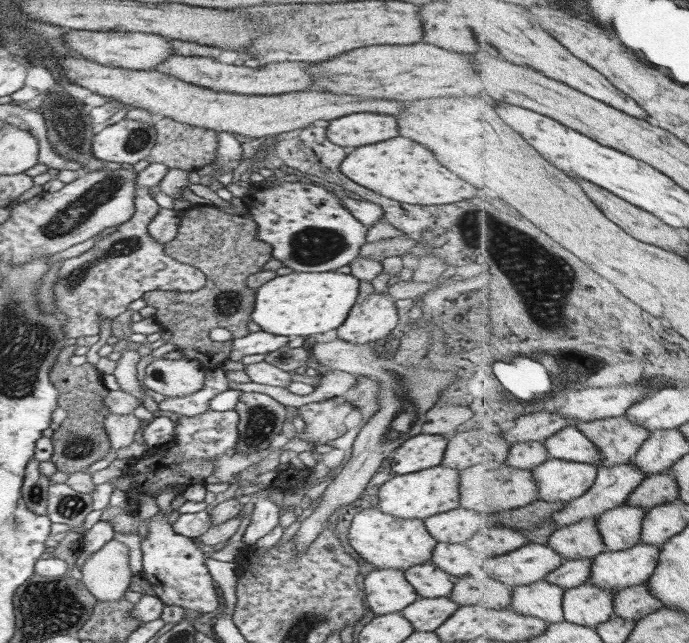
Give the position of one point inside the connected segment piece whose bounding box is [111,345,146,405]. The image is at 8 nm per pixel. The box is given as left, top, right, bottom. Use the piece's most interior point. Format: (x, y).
(124, 367)

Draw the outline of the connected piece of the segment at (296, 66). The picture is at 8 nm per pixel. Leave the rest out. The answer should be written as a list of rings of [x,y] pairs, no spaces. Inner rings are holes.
[[[173,54],[167,61],[160,63],[152,70],[177,78],[188,84],[203,86],[219,92],[237,93],[240,95],[279,95],[312,90],[312,85],[316,78],[308,72],[309,68],[310,64],[305,62],[271,62],[258,68],[247,68],[247,66],[221,64],[215,59],[202,56],[179,56]]]

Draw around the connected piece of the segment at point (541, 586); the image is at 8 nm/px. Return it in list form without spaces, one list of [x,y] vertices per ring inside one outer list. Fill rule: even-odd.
[[[546,578],[513,588],[510,608],[526,616],[535,616],[549,623],[566,621],[563,601],[565,589]]]

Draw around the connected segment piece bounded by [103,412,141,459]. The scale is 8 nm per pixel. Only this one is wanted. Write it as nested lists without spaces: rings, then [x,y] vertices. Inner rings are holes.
[[[107,413],[104,418],[103,429],[109,437],[109,451],[107,458],[113,458],[116,449],[133,444],[133,436],[139,430],[141,422],[133,415]]]

